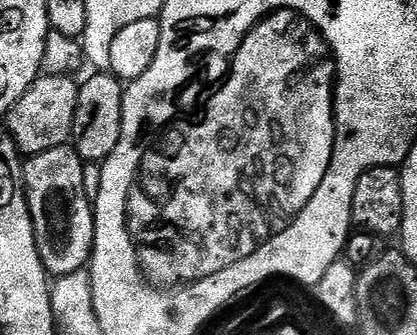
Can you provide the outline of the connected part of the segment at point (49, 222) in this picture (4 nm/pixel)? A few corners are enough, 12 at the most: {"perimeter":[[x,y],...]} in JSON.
{"perimeter":[[71,145],[22,167],[52,277],[85,270],[96,216]]}

